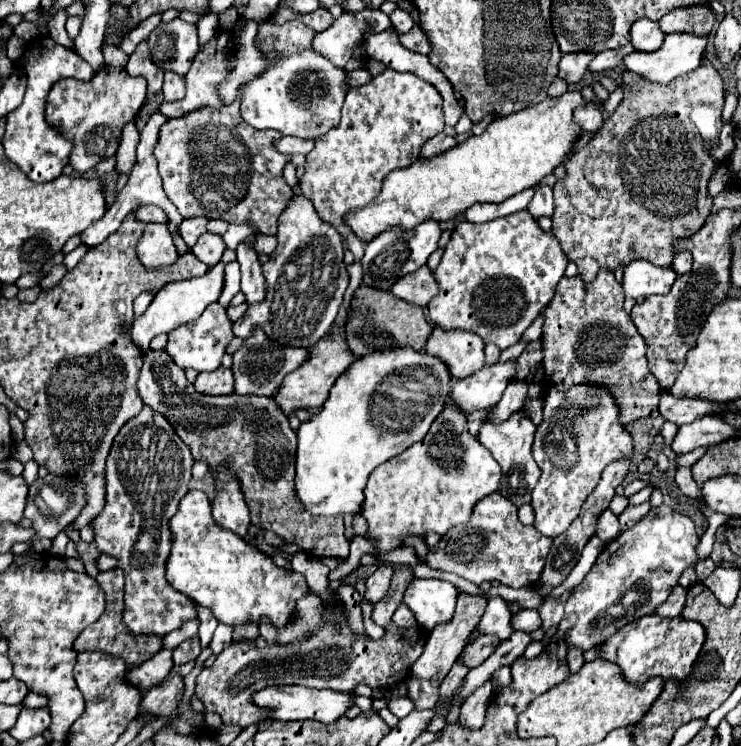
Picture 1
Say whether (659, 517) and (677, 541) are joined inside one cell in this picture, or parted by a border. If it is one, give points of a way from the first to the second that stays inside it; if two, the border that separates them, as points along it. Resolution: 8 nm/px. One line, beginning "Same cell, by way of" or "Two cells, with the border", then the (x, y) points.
Same cell, by way of (662, 534)

